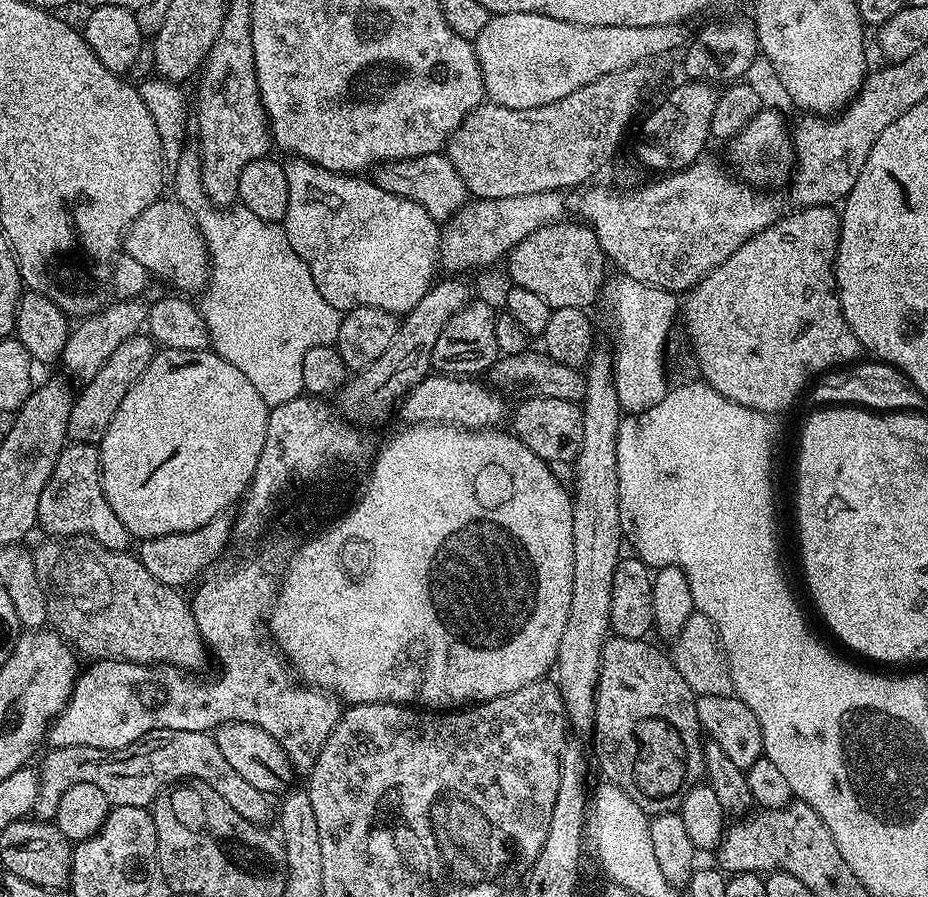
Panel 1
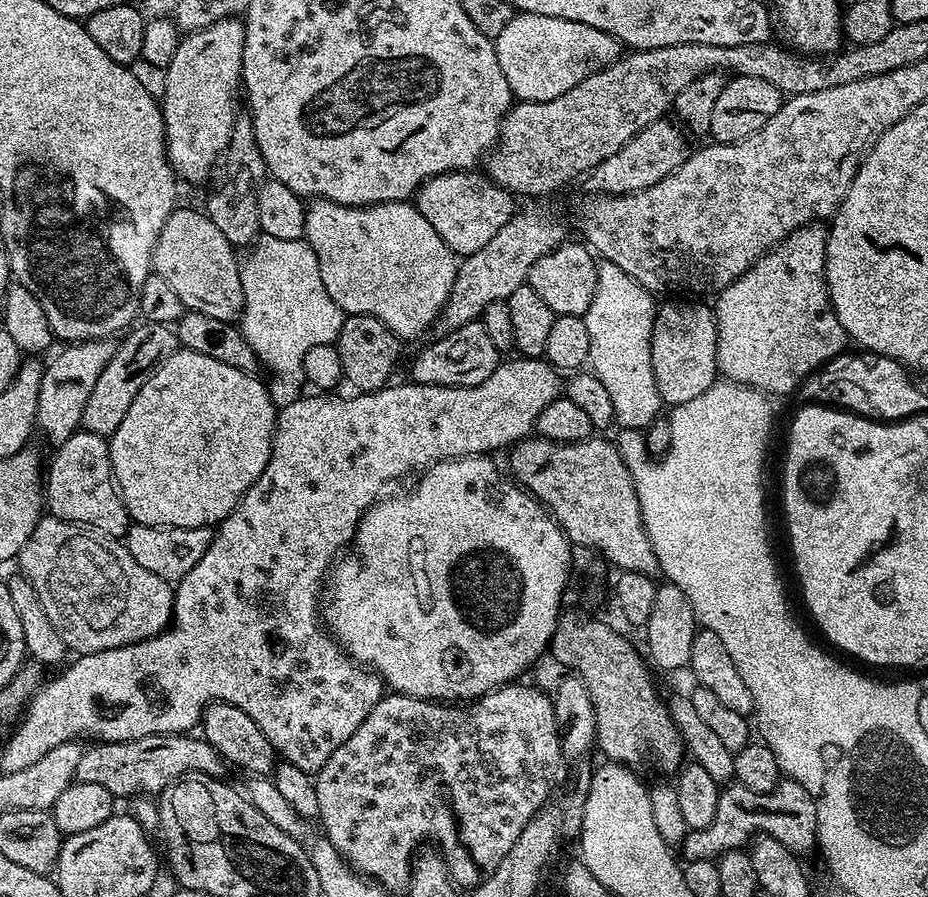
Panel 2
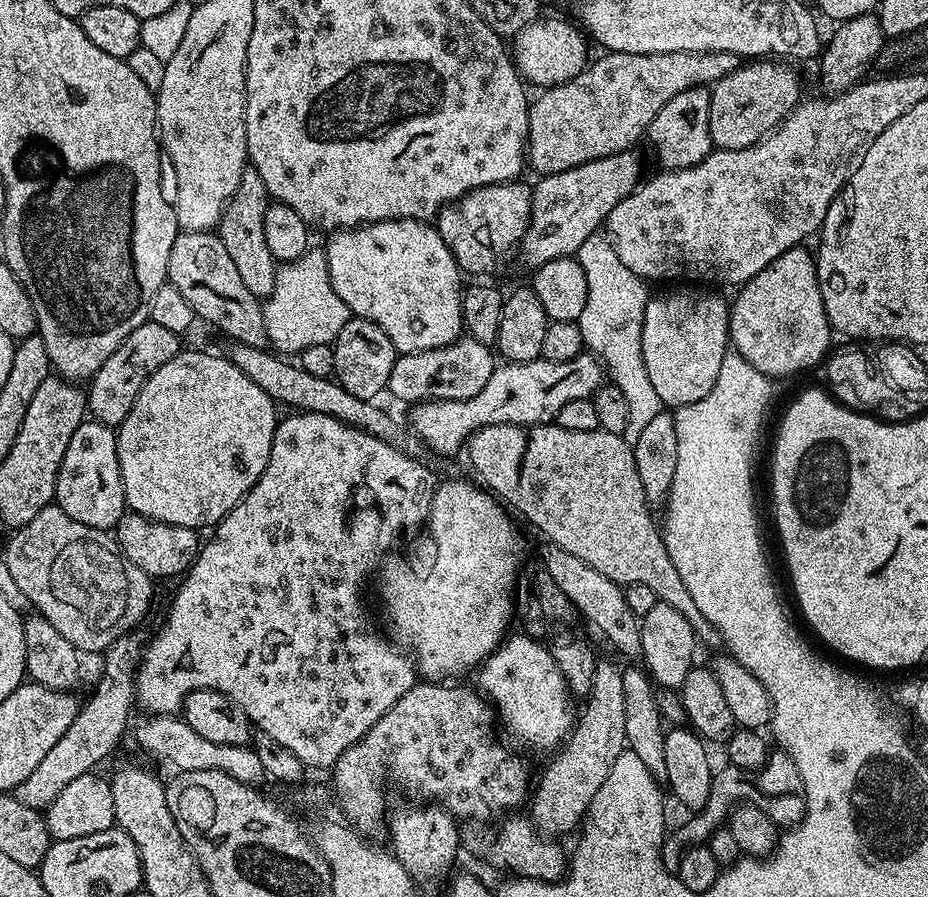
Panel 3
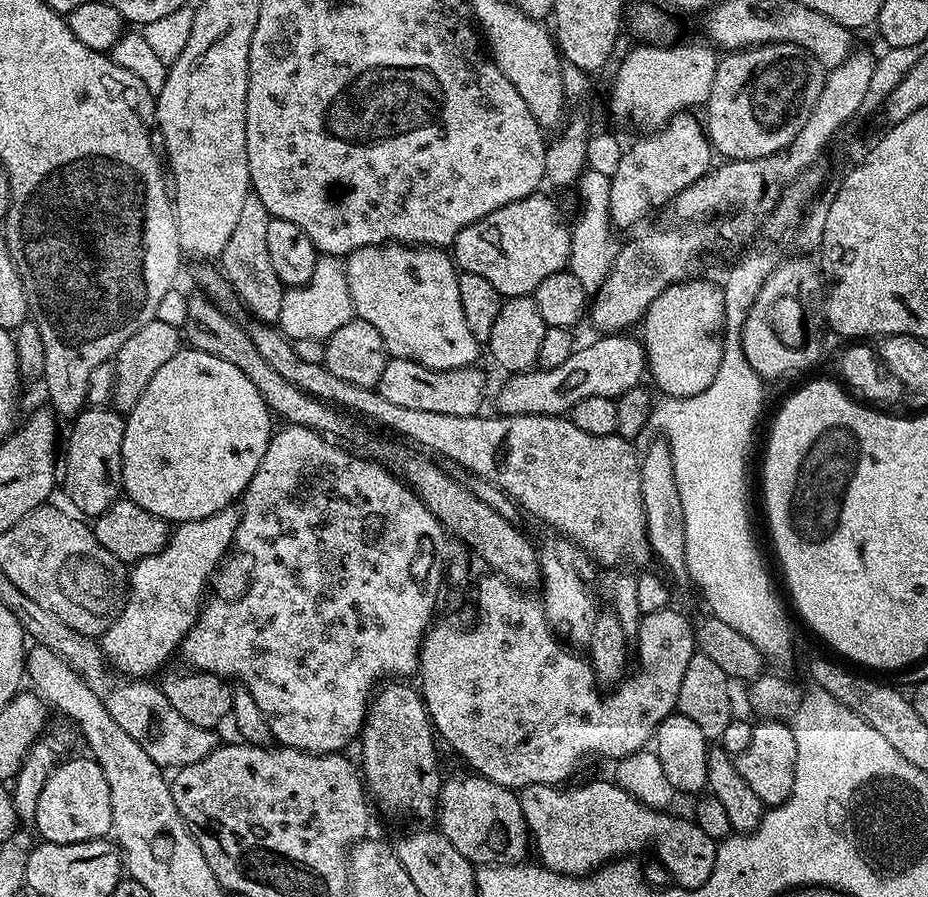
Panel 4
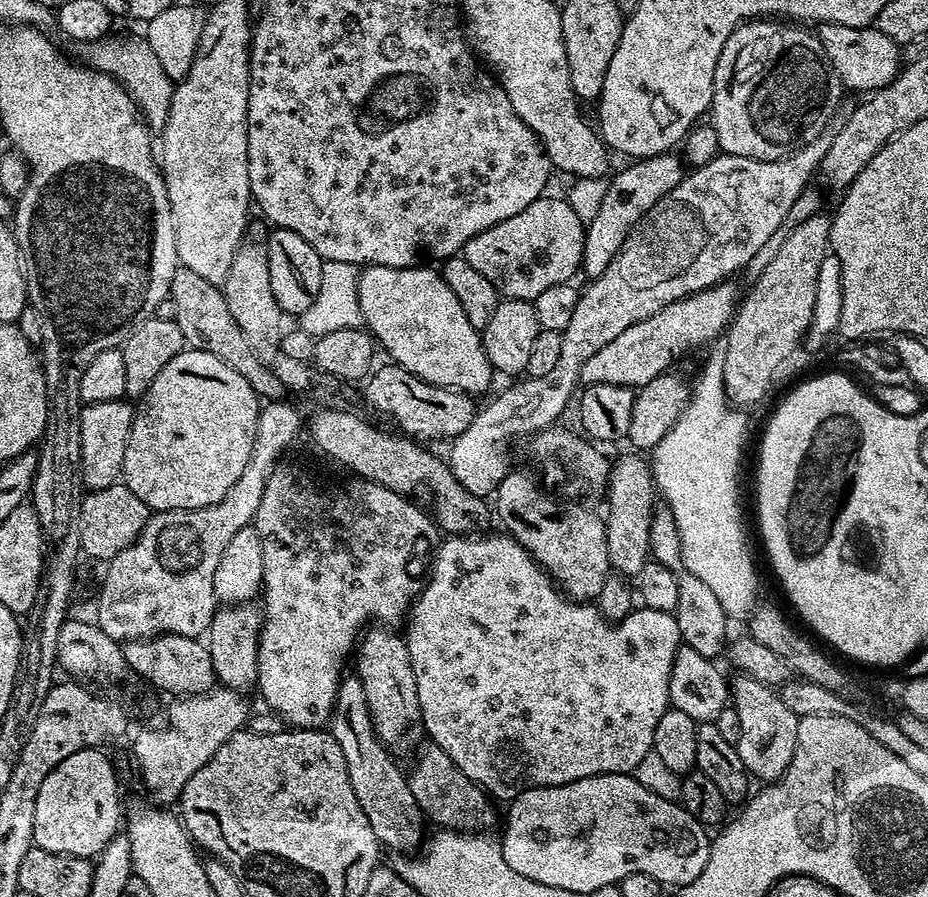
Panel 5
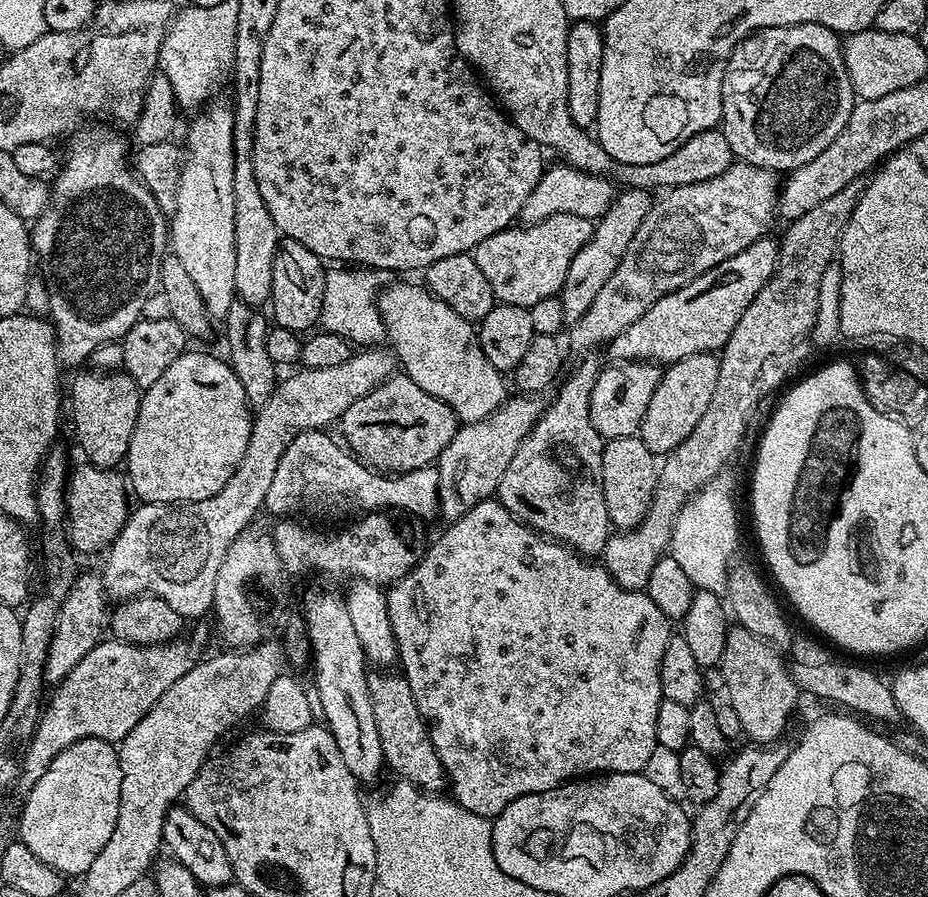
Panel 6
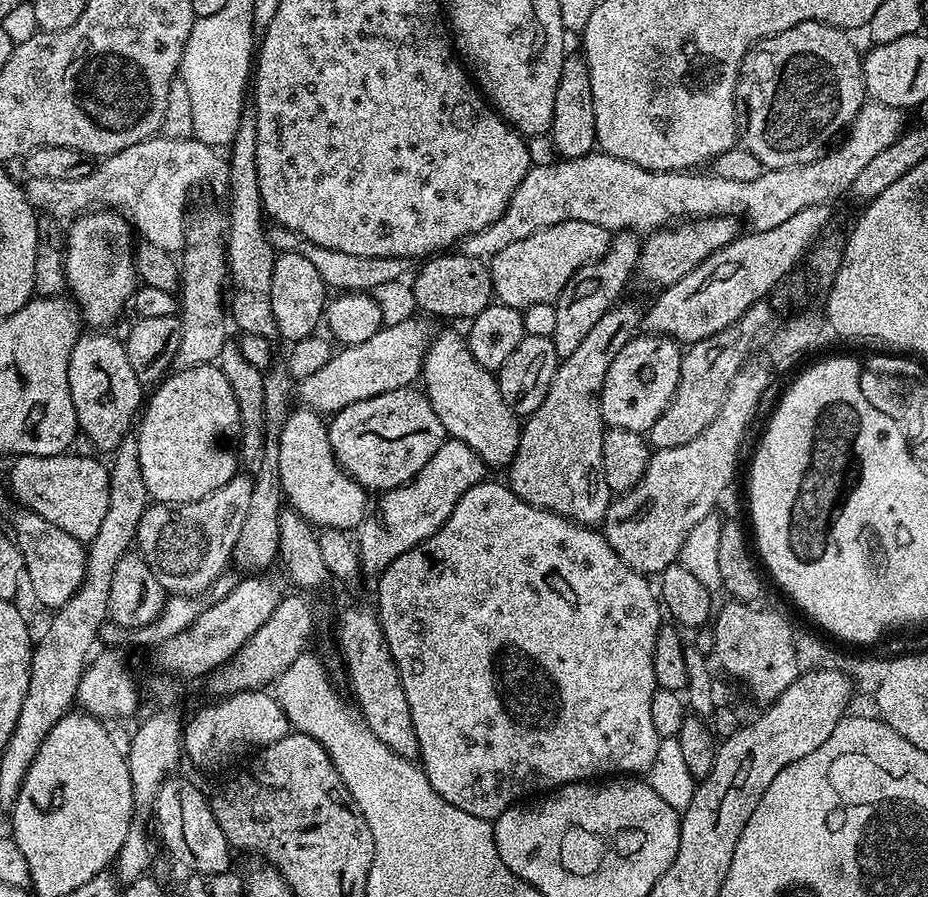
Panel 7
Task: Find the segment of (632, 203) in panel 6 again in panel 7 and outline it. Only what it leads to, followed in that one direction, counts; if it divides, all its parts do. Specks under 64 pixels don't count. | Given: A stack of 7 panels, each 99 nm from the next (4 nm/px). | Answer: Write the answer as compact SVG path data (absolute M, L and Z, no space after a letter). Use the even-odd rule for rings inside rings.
M620 230L612 237L612 244L602 258L584 264L566 282L566 286L556 295L555 306L558 319L554 325L554 334L551 336L556 355L563 358L586 339L586 334L598 323L598 318L616 307L621 299L620 294L628 284L628 279L637 271L642 240L637 233L631 230Z

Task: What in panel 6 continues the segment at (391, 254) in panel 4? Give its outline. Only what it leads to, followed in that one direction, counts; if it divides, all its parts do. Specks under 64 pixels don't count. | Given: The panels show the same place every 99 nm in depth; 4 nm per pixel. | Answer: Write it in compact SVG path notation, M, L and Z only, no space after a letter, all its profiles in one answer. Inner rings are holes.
M393 282L380 293L380 313L382 322L388 331L386 340L394 353L395 359L402 367L403 375L409 376L426 394L434 394L442 402L454 410L457 421L464 424L473 424L479 420L484 420L494 410L498 410L504 405L506 393L504 393L505 377L497 368L482 354L480 337L473 321L462 318L455 310L450 310L446 302L442 302L433 292L429 292L427 287L416 284L399 284Z

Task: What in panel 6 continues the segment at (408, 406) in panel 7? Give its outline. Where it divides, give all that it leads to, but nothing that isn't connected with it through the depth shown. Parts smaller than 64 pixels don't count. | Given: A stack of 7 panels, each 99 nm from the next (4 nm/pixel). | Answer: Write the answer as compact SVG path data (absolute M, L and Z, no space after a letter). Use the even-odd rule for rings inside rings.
M393 374L370 390L338 421L344 431L343 443L361 464L367 464L381 474L399 474L418 470L422 466L439 461L442 450L450 446L458 421L454 410L446 402L426 394L422 386L403 374Z

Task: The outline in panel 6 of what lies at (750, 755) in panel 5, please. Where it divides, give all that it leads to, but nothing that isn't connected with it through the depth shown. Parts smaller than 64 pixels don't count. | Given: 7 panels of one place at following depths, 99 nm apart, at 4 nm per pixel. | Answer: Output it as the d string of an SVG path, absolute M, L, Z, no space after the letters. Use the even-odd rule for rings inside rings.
M739 626L729 627L726 634L725 652L718 665L724 671L724 684L728 687L727 703L731 704L742 722L744 736L753 745L771 746L781 739L780 735L792 720L792 711L802 699L800 687L790 678L788 664L772 645L750 634Z

